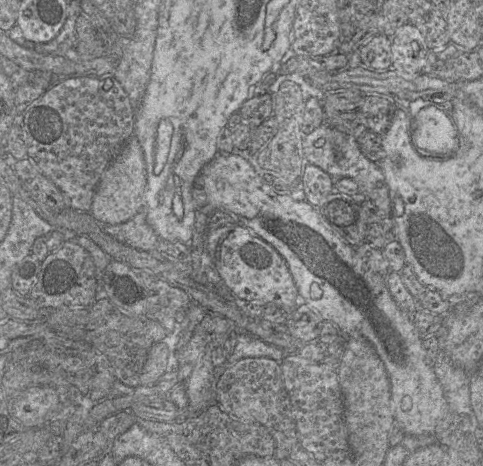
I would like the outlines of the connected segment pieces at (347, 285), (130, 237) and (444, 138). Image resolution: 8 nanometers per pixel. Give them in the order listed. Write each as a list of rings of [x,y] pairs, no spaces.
[[[218,153],[200,175],[203,178],[208,202],[213,211],[222,210],[236,217],[239,224],[248,228],[270,244],[284,259],[299,293],[301,303],[315,310],[325,321],[332,322],[340,335],[370,343],[384,363],[390,381],[391,409],[406,434],[434,434],[438,423],[449,413],[440,382],[434,372],[412,317],[396,304],[387,286],[387,279],[371,271],[358,256],[357,249],[343,240],[320,216],[318,209],[306,199],[296,200],[289,194],[275,192],[257,174],[251,163],[241,154]]]
[[[140,210],[133,218],[121,224],[99,224],[104,233],[125,245],[141,251],[155,250],[160,239],[147,223],[144,210]]]
[[[427,106],[421,109],[412,122],[412,141],[417,149],[438,155],[455,153],[459,137],[447,108]]]

